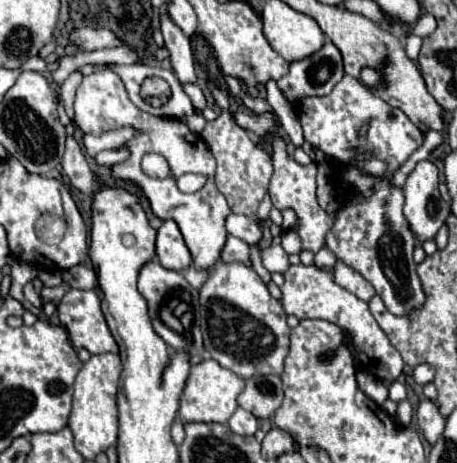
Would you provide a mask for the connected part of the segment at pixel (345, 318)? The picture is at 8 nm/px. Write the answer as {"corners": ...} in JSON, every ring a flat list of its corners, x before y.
{"corners":[[292,264,284,272,284,284,280,290,282,290,280,304,282,304,286,314,294,314,298,320,302,320,302,318,324,318,328,322,338,324,348,334,352,334,352,344,356,348,356,356,358,356,360,364,370,374,374,374,378,380,390,384,402,374,404,362,400,362,398,350,390,344,388,336,384,334,384,330,374,320,374,316,368,308,368,302,360,300,358,296,354,296,346,288,338,286,334,282,334,270,324,270,324,268,318,268,316,264,310,264,310,266]]}

